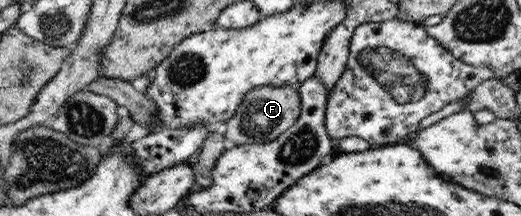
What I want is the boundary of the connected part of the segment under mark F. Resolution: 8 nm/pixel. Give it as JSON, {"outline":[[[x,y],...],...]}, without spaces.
{"outline":[[[265,85],[251,89],[235,116],[227,123],[224,134],[229,145],[266,143],[275,140],[281,134],[292,128],[300,118],[300,109],[303,107],[300,92],[295,85]]]}

